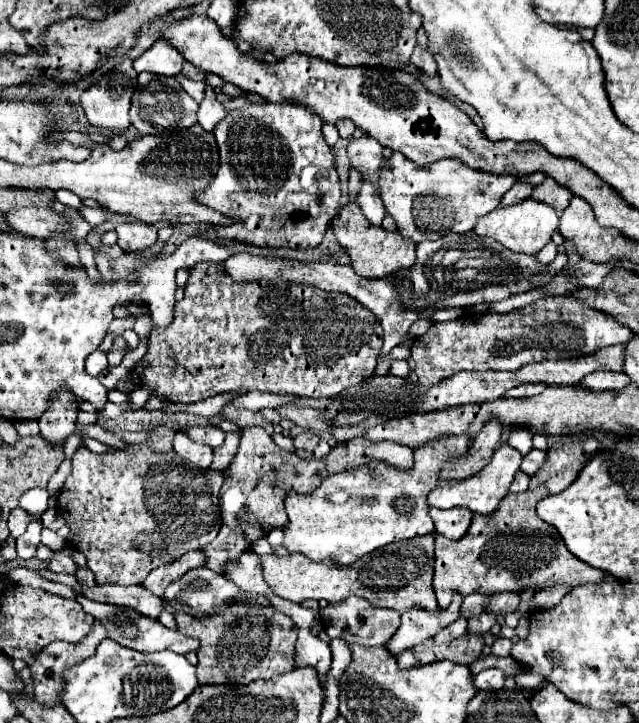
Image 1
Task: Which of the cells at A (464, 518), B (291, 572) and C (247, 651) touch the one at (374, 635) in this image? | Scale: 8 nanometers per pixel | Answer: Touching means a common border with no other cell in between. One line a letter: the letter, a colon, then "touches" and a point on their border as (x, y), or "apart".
A: apart
B: touches (369, 601)
C: apart

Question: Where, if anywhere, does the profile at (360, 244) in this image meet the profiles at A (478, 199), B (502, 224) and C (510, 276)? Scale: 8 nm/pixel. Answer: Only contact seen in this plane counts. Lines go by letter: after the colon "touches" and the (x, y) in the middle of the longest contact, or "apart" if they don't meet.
A: touches (405, 236)
B: apart
C: touches (390, 273)

